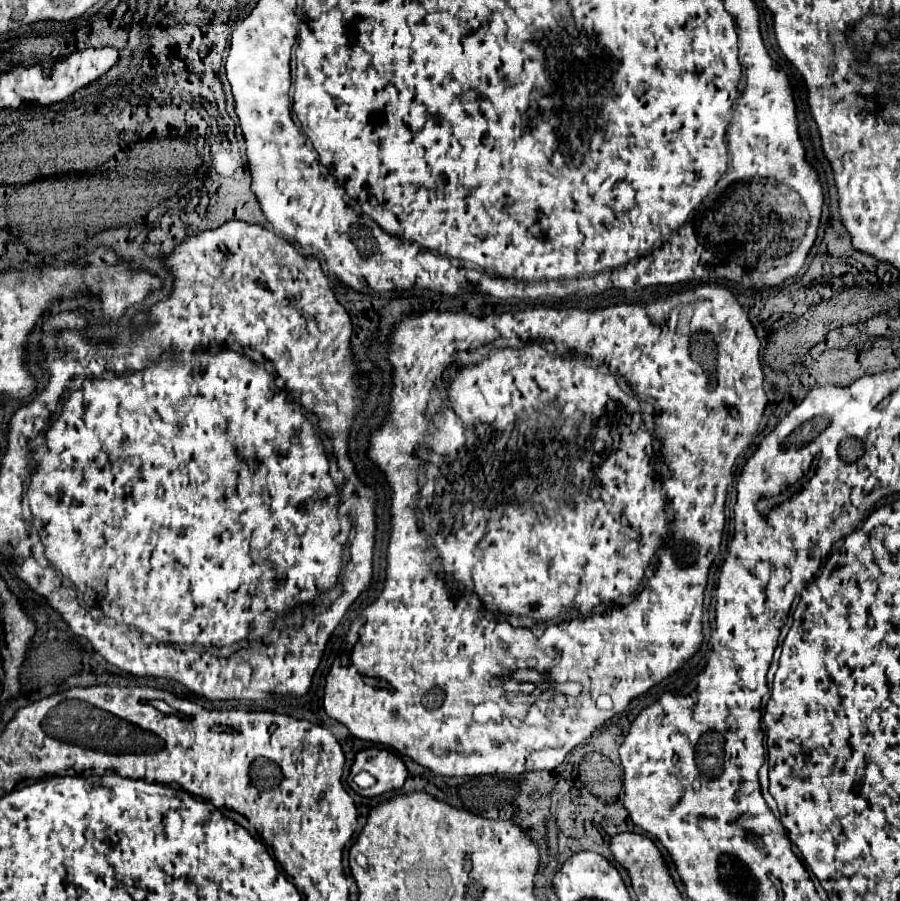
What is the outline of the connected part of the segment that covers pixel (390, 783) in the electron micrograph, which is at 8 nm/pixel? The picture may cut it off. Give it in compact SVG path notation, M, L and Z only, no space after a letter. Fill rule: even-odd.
M366 748L356 754L350 776L348 776L348 784L356 794L374 798L374 796L382 796L392 790L400 790L406 782L406 776L408 776L408 770L396 754L392 754L386 748ZM362 770L370 772L378 780L376 786L360 788L354 784L354 776L360 774Z

